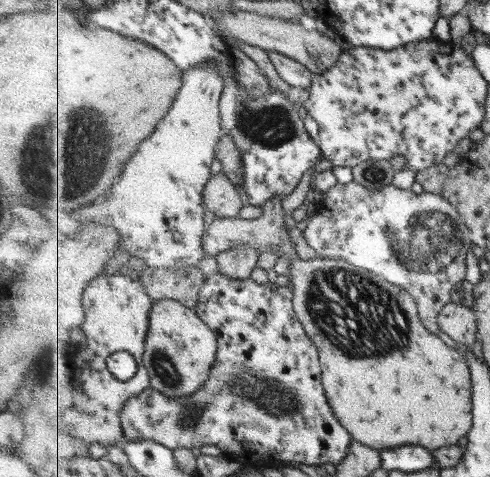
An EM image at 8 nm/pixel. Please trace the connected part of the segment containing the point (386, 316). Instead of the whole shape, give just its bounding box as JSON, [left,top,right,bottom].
[202,195,474,451]

